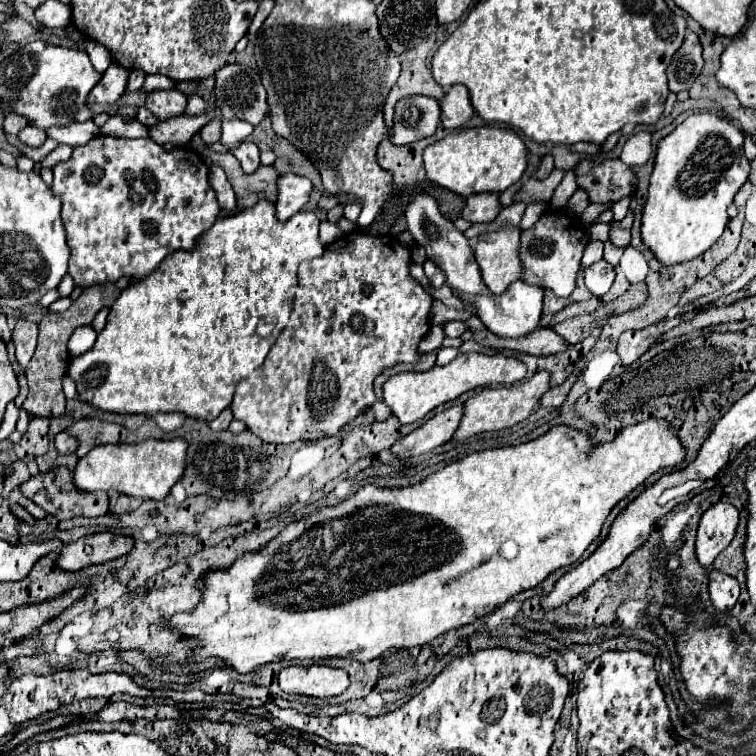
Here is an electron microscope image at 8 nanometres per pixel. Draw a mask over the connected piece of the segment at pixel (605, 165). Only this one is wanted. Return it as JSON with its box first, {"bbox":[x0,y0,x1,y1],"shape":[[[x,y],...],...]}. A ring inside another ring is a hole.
{"bbox":[575,160,637,204],"shape":[[[581,160],[575,168],[577,186],[589,194],[593,204],[613,204],[631,196],[637,188],[633,170],[621,160]]]}

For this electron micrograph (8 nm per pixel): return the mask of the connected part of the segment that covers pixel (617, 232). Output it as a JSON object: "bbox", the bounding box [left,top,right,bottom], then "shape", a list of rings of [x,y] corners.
{"bbox":[611,212,633,248],"shape":[[[629,212],[623,222],[611,226],[611,242],[619,248],[627,248],[631,242],[631,224],[633,224],[633,212]]]}

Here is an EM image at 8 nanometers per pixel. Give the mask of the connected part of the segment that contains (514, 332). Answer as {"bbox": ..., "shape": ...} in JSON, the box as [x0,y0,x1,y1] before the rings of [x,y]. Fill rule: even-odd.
{"bbox":[407,194,543,338],"shape":[[[419,194],[413,198],[407,206],[407,230],[413,234],[415,242],[427,250],[427,258],[437,264],[439,270],[447,276],[447,286],[453,290],[457,298],[467,302],[469,306],[475,308],[477,316],[481,322],[497,336],[507,336],[507,338],[519,338],[523,334],[533,332],[539,326],[541,320],[541,308],[543,308],[543,290],[539,286],[527,284],[523,280],[517,280],[505,290],[505,294],[493,294],[483,278],[481,270],[475,262],[473,250],[469,246],[469,240],[457,232],[451,220],[443,218],[435,200],[427,194]]]}

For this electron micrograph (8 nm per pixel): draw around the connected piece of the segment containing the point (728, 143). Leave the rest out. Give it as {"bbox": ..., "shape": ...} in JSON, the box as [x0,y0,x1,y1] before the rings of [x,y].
{"bbox":[641,112,749,266],"shape":[[[703,112],[685,118],[659,142],[641,226],[643,242],[659,262],[671,266],[693,260],[719,240],[729,222],[727,206],[749,176],[743,138],[745,134],[731,120]]]}

